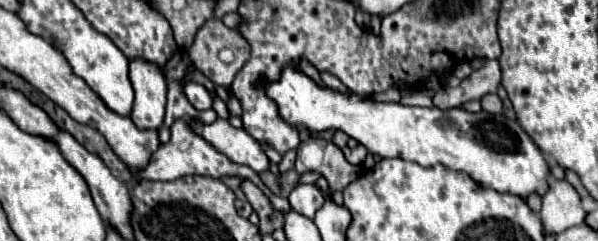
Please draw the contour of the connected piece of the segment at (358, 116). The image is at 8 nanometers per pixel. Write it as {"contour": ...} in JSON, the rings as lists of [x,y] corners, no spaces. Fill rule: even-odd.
{"contour":[[[292,62],[282,68],[282,74],[278,80],[270,80],[270,78],[262,76],[256,82],[256,86],[262,88],[270,100],[274,100],[282,120],[286,120],[298,132],[308,130],[310,134],[316,134],[316,132],[326,132],[326,130],[342,130],[356,142],[364,144],[372,154],[378,154],[382,158],[404,158],[404,160],[418,162],[420,166],[434,166],[438,162],[450,170],[470,174],[472,180],[484,188],[492,188],[498,192],[510,192],[510,194],[516,194],[522,198],[526,198],[532,192],[544,194],[548,190],[548,186],[546,186],[548,166],[546,166],[538,146],[530,140],[530,136],[522,130],[522,126],[516,120],[510,120],[506,116],[496,116],[496,114],[488,114],[488,112],[470,114],[460,108],[440,110],[440,108],[404,106],[398,102],[376,102],[372,98],[358,96],[350,90],[340,92],[340,90],[334,90],[328,86],[320,86]]]}

